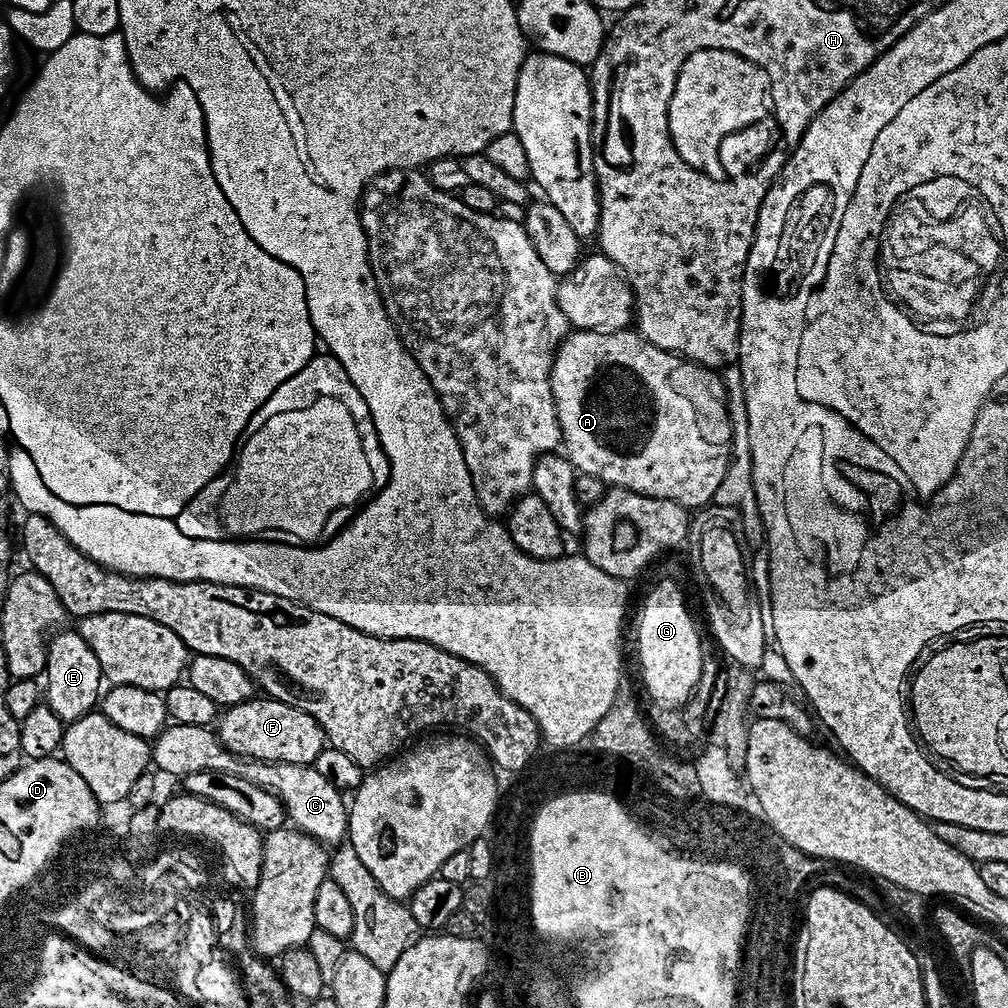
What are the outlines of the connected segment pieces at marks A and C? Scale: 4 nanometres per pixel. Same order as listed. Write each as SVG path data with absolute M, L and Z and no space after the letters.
M635 330L623 331L569 331L555 356L552 357L552 393L556 417L560 427L560 442L563 455L572 463L577 473L592 476L606 486L626 488L642 492L648 497L675 501L688 510L698 510L709 505L728 469L728 458L732 447L732 423L728 413L728 392L719 371L696 364L685 356L662 350L654 346L645 336Z
M169 723L163 730L154 737L150 744L152 750L151 763L156 764L164 772L169 772L172 776L183 778L194 774L198 770L214 770L215 772L233 772L266 790L270 790L279 798L287 819L301 832L312 836L325 846L335 846L345 839L348 835L348 809L349 805L343 800L341 789L330 786L322 774L318 774L315 766L306 764L265 764L263 760L254 760L251 758L241 758L228 751L220 743L219 735L211 727L194 726L193 724Z

